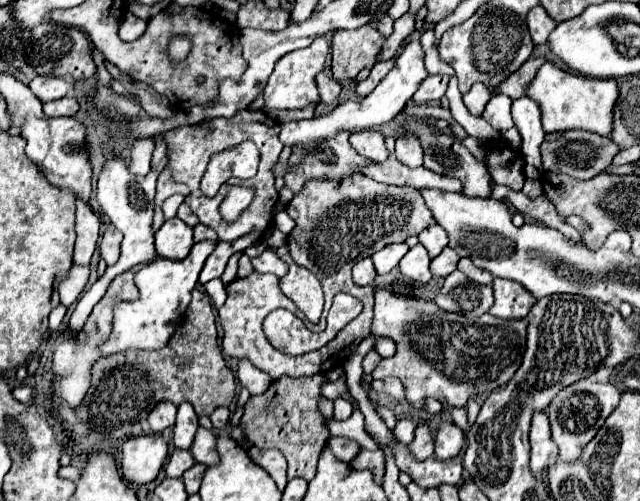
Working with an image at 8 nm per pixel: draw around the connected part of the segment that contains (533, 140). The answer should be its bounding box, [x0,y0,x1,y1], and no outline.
[512,97,544,179]

